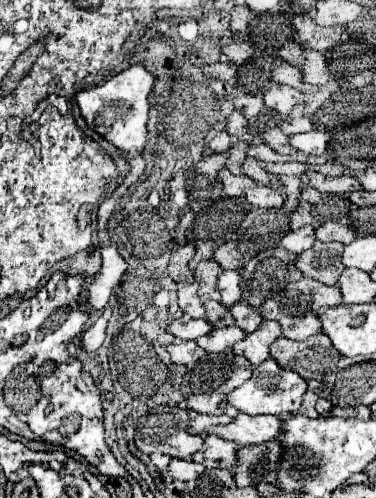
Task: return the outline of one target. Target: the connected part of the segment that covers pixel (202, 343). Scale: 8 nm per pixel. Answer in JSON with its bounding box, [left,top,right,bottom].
[196,325,246,353]

